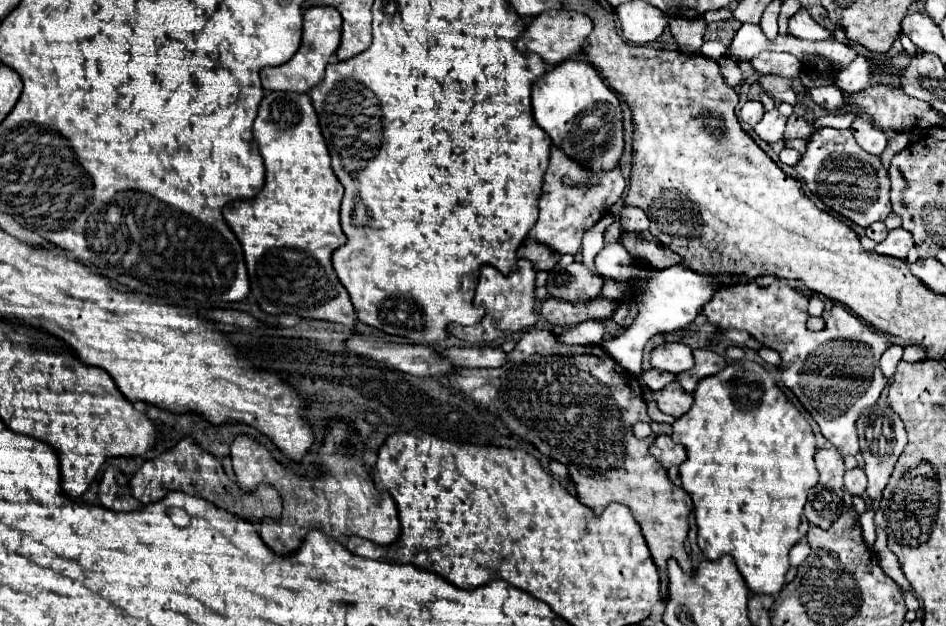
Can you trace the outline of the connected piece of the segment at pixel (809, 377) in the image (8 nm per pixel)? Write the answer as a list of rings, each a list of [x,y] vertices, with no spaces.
[[[747,281],[745,285],[737,283],[737,285],[721,287],[715,293],[715,297],[703,307],[703,313],[719,329],[747,331],[763,347],[775,349],[781,355],[781,371],[783,371],[785,387],[791,389],[795,393],[795,397],[799,399],[799,403],[813,415],[813,419],[817,421],[817,425],[821,429],[821,435],[827,441],[831,441],[843,457],[859,453],[855,423],[857,423],[859,415],[863,413],[863,409],[873,405],[879,399],[881,391],[887,385],[887,377],[883,377],[881,369],[879,369],[879,357],[885,353],[885,347],[887,347],[883,333],[873,331],[857,315],[853,315],[847,307],[843,307],[839,303],[835,303],[829,311],[825,311],[825,329],[813,333],[805,327],[807,297],[779,281],[771,283],[769,287],[759,287],[755,281]]]

